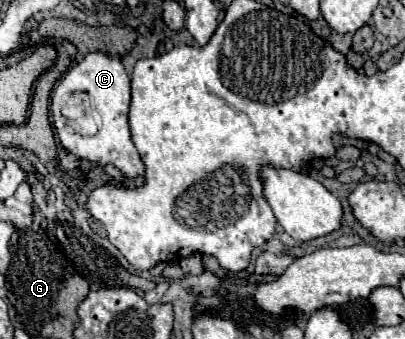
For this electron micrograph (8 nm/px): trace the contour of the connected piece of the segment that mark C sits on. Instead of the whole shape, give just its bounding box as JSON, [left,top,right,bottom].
[52,53,144,177]

